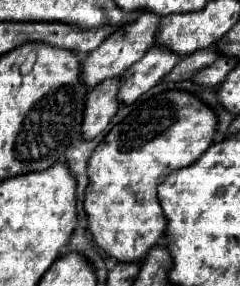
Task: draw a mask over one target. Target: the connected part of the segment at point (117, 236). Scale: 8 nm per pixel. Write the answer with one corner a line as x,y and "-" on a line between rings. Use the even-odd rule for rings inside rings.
167,89
151,99
139,103
121,123
117,123
107,137
97,145
89,159
89,187
85,193
85,211
89,217
89,233
93,241
117,261
143,261
149,249
163,237
167,229
167,217
159,205
157,187
161,181
183,167
189,167
211,147
217,133
215,111
189,91

